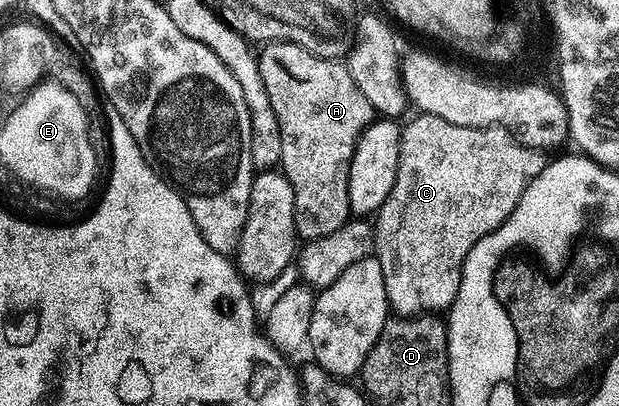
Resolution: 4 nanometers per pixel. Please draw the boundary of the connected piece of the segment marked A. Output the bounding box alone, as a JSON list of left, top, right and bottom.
[257,41,377,241]

